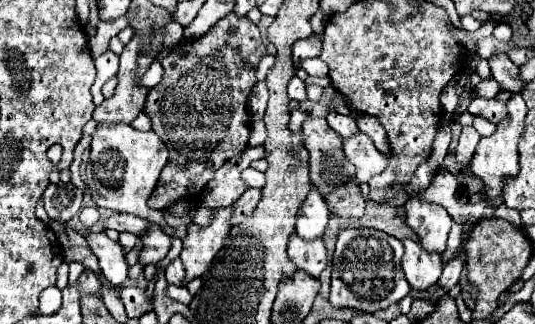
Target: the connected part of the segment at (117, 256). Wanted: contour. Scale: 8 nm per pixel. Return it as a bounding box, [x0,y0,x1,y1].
[85,233,129,287]

